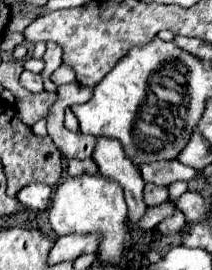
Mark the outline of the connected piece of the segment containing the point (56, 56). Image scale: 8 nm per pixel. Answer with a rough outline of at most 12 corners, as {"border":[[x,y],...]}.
{"border":[[47,43],[45,69],[41,73],[44,90],[56,92],[51,73],[61,65],[61,47]]}

